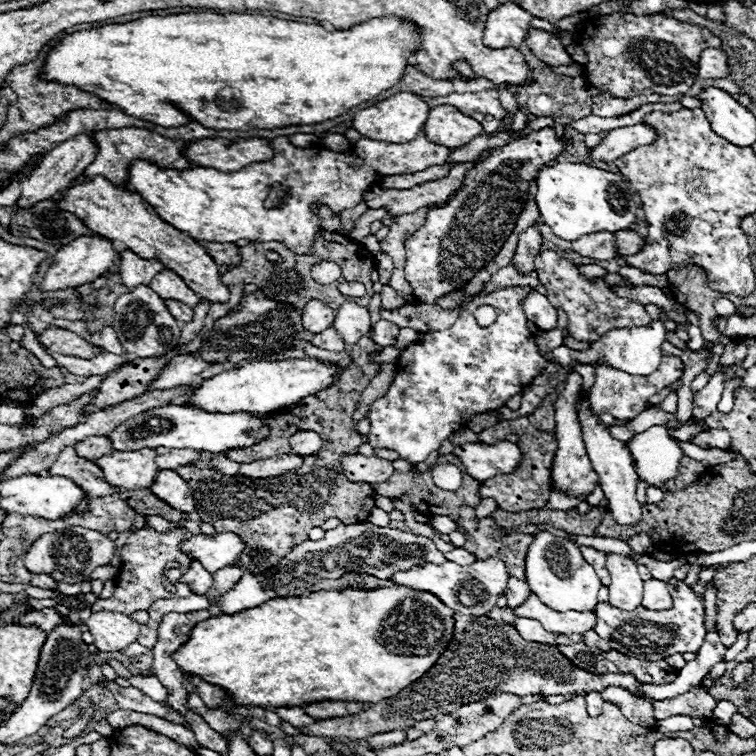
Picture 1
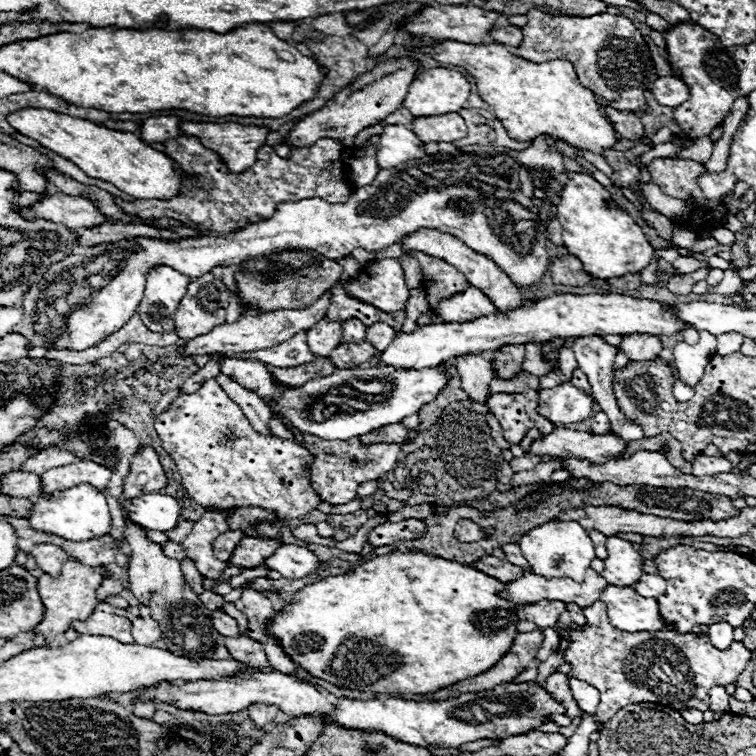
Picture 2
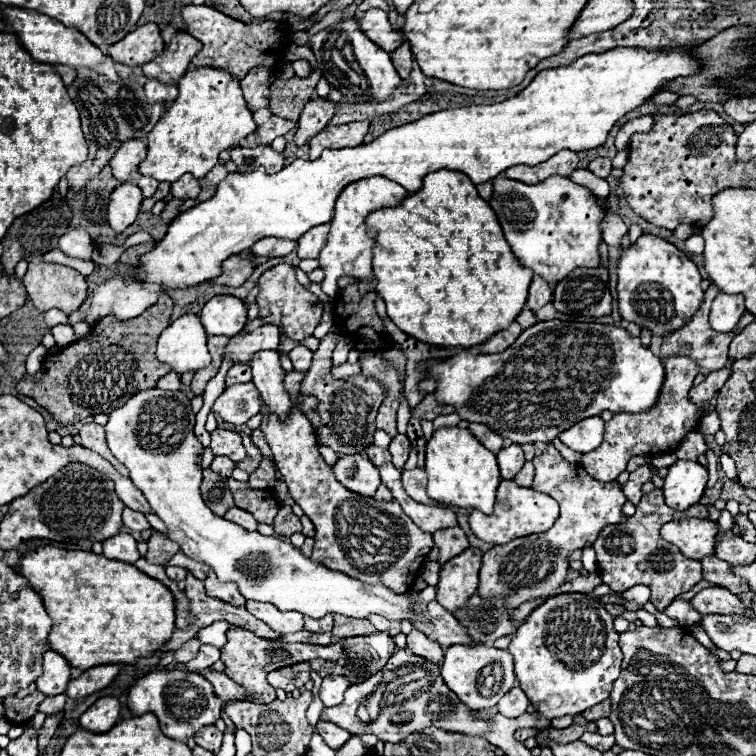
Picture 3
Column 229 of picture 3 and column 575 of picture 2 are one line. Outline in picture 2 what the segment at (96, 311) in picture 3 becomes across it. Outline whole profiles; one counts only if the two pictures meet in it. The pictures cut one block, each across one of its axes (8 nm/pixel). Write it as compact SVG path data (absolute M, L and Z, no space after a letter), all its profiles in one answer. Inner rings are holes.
M574 174L568 180L556 204L556 218L562 224L564 248L582 262L584 272L592 278L608 280L642 272L654 256L654 248L640 226L622 212L622 208L610 200L610 192L588 174Z

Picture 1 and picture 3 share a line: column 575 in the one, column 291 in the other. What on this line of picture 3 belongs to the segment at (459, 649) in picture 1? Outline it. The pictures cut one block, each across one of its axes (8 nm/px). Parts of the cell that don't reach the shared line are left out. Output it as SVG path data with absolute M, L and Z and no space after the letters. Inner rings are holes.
M298 662L298 664L292 664L292 666L284 666L280 670L272 670L266 676L266 680L274 688L294 692L296 688L302 688L310 680L310 664L308 662Z

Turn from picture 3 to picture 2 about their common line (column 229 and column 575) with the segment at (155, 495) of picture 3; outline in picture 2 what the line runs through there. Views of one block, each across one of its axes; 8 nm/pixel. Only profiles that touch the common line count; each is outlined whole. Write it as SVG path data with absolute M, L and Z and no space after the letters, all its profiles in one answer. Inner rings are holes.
M550 520L544 522L538 528L532 528L522 540L520 550L524 558L528 560L530 568L538 576L546 578L572 578L574 582L582 582L586 570L590 568L590 562L594 558L594 544L588 538L586 530L574 522L574 520Z

